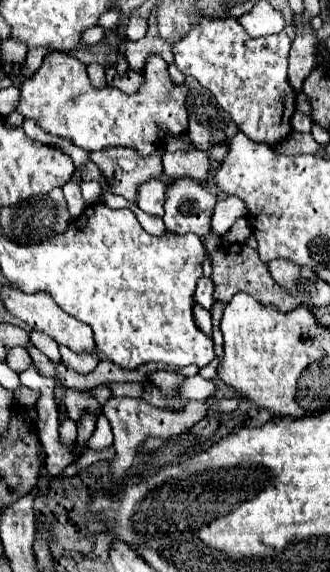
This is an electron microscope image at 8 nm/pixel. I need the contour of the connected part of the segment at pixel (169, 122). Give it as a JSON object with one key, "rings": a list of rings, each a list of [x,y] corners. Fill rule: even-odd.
{"rings":[[[49,53],[37,73],[21,85],[21,101],[17,111],[33,119],[45,133],[71,139],[85,151],[101,151],[107,147],[131,147],[137,155],[147,157],[163,145],[161,135],[181,135],[189,127],[185,109],[185,85],[175,85],[169,77],[167,63],[159,55],[151,55],[141,69],[143,83],[137,93],[125,95],[115,87],[93,89],[85,65],[65,53]]]}

